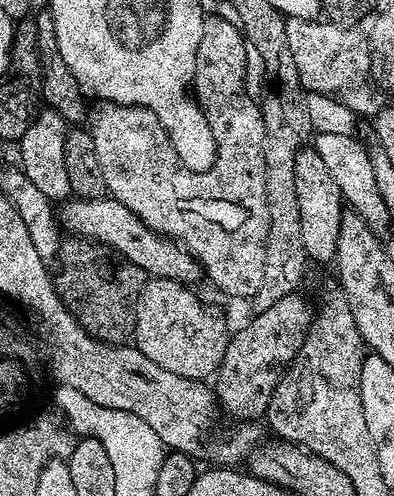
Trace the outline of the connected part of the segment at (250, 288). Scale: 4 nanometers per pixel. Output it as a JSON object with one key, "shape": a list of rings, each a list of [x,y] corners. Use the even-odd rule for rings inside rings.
{"shape":[[[209,18],[204,24],[204,36],[198,45],[198,57],[196,58],[196,77],[194,80],[194,98],[200,104],[200,109],[204,116],[208,118],[208,124],[214,135],[216,151],[212,161],[212,166],[207,169],[193,169],[184,166],[176,158],[176,151],[172,147],[172,142],[168,136],[168,128],[161,125],[158,117],[150,109],[145,107],[129,107],[127,103],[110,103],[107,101],[97,102],[90,111],[90,130],[94,137],[94,149],[98,152],[98,165],[102,165],[102,173],[106,177],[108,195],[117,199],[122,205],[126,205],[141,219],[146,226],[154,231],[159,231],[161,235],[168,236],[169,239],[179,241],[183,246],[192,252],[196,262],[200,264],[203,274],[212,278],[212,283],[220,291],[225,291],[228,295],[233,295],[236,299],[251,300],[253,295],[258,293],[258,288],[262,285],[262,273],[266,273],[266,237],[270,229],[270,213],[266,199],[266,161],[264,160],[264,119],[260,115],[260,104],[253,96],[248,94],[248,84],[246,80],[250,75],[249,54],[250,48],[237,24],[231,18],[212,19]]]}

